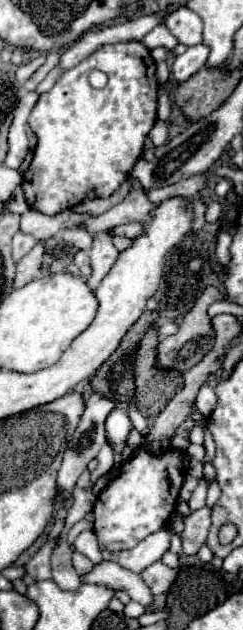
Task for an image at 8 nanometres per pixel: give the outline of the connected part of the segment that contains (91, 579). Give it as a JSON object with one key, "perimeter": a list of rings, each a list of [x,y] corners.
{"perimeter":[[[103,560],[103,562],[95,564],[87,574],[81,574],[81,582],[83,584],[103,584],[113,590],[123,590],[135,602],[139,602],[143,606],[151,604],[151,600],[153,600],[151,590],[147,588],[147,584],[141,580],[139,574],[129,572],[111,560]]]}

